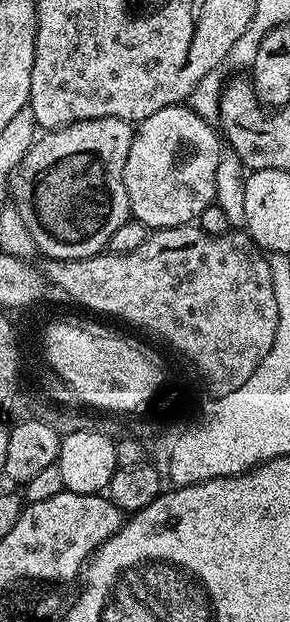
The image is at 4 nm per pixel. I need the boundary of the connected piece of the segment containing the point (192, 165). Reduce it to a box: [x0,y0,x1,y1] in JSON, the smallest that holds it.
[124,104,224,231]

